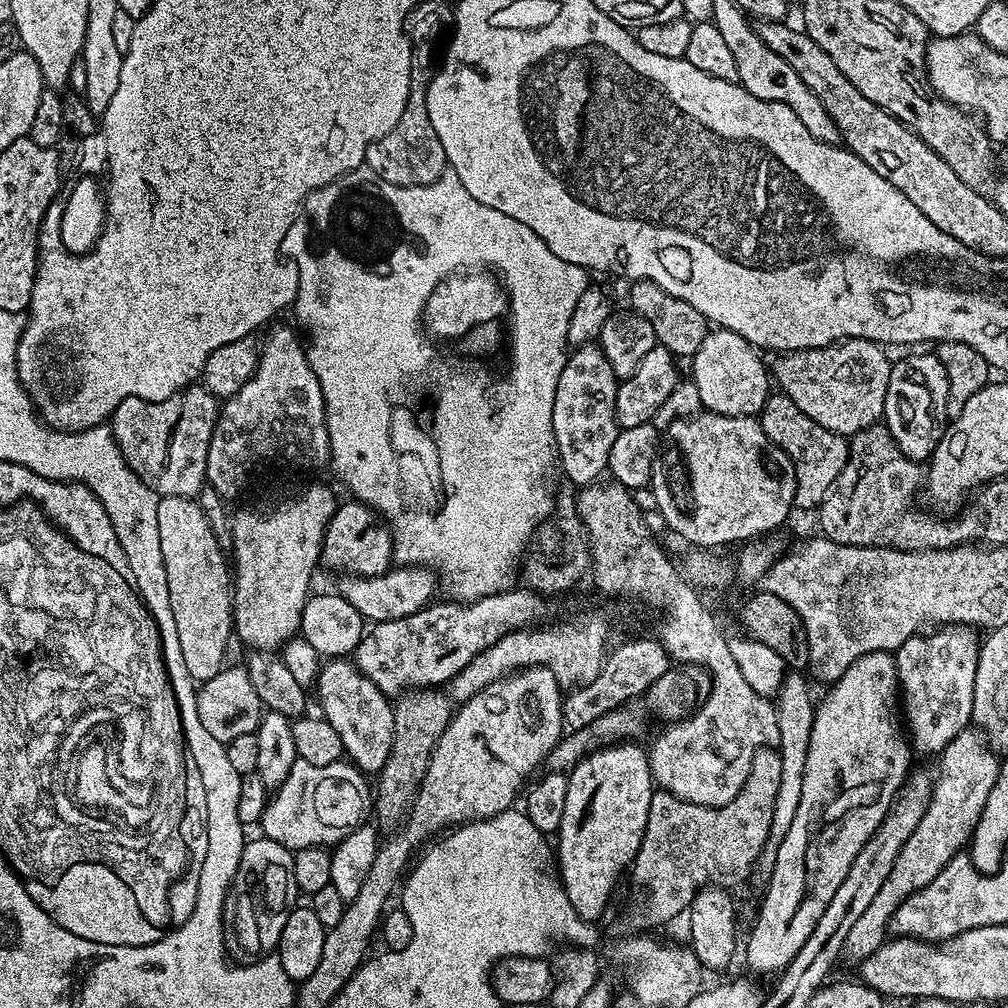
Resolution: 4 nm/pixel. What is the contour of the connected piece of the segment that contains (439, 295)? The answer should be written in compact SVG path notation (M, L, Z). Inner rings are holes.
M468 270L463 274L450 275L441 284L434 286L430 298L426 298L422 324L429 337L445 336L448 340L455 336L456 339L463 338L472 328L499 321L499 316L503 312L505 315L509 308L510 297L491 271Z

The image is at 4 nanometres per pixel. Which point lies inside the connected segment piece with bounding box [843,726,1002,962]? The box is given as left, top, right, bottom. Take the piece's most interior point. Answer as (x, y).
(969, 766)

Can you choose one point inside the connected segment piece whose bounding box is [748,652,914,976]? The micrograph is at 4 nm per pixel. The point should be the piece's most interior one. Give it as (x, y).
(857, 763)

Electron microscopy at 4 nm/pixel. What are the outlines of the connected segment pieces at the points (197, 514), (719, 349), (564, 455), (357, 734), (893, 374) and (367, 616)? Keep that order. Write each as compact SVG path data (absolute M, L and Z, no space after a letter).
M162 496L158 502L158 536L162 538L162 562L166 562L166 580L170 586L170 602L174 610L174 626L178 626L178 644L182 646L182 658L186 658L186 670L193 681L203 682L218 674L225 667L224 655L228 652L228 639L233 639L233 581L234 576L230 571L230 560L225 549L220 548L218 538L211 529L206 514L203 513L199 499L191 496Z
M729 328L709 331L708 337L691 357L691 383L698 386L701 405L709 412L723 416L759 417L767 402L770 389L770 372L760 358L761 353L748 341Z
M577 347L564 364L558 378L558 390L554 390L554 434L556 438L556 455L562 476L575 486L587 486L597 483L600 475L608 472L608 459L614 440L618 438L621 427L616 423L616 390L618 377L610 362L599 347Z
M352 662L325 663L316 688L320 690L319 711L323 719L328 720L338 734L342 734L347 759L365 774L379 774L390 758L394 742L393 701L384 696L374 682L361 675Z
M916 350L913 356L905 360L896 360L890 372L890 386L886 388L886 402L884 403L883 425L894 438L894 442L906 458L917 462L924 462L932 455L938 442L950 427L948 415L948 378L946 366L928 350Z
M396 566L381 576L345 575L338 592L350 602L365 621L381 624L394 618L406 618L433 603L438 588L438 580L429 569L423 566Z

